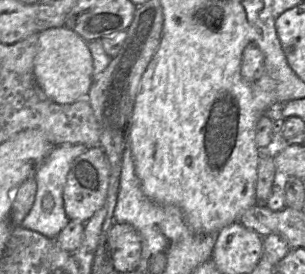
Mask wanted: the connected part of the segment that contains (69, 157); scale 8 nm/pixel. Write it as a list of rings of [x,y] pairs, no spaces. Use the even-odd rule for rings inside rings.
[[[61,144],[54,146],[47,158],[35,173],[37,190],[35,201],[21,227],[38,232],[49,239],[55,240],[59,233],[66,227],[70,219],[66,215],[63,202],[63,189],[66,183],[72,162],[88,149],[83,144]]]

